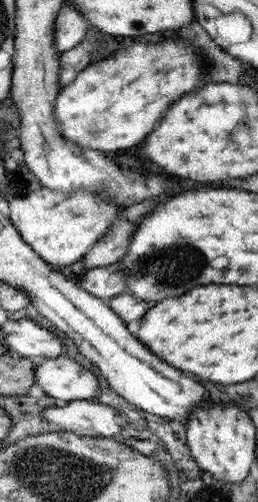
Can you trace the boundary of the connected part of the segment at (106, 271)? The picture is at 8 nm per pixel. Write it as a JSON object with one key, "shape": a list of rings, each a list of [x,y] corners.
{"shape":[[[112,264],[78,274],[76,279],[79,286],[92,295],[109,301],[125,291],[127,275],[116,264]]]}

